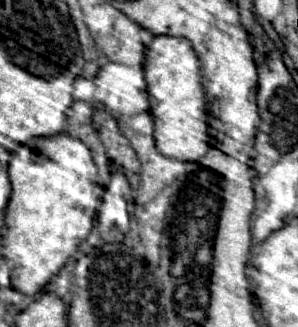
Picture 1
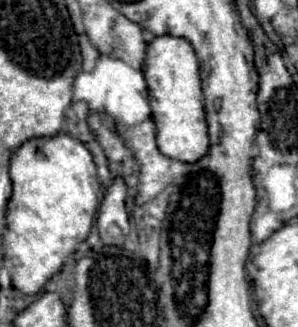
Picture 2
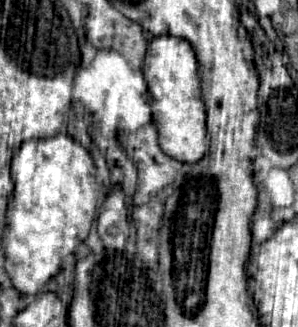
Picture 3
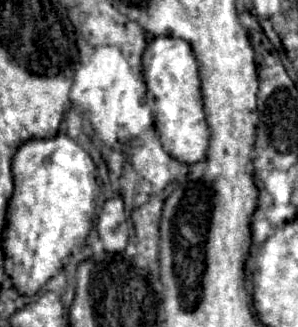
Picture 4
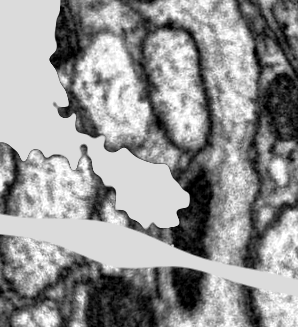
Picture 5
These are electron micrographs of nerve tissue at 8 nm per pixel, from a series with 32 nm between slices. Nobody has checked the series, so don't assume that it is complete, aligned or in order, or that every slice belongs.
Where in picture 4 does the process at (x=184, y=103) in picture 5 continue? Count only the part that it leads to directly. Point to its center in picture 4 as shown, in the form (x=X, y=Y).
(x=170, y=71)

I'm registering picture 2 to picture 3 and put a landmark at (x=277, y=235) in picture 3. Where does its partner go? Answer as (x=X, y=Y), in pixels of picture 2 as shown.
(x=277, y=235)

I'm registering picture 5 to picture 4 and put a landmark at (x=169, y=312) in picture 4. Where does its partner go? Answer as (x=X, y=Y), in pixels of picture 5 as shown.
(x=167, y=324)

